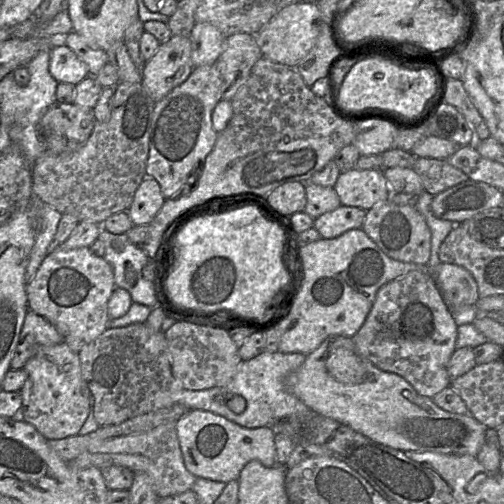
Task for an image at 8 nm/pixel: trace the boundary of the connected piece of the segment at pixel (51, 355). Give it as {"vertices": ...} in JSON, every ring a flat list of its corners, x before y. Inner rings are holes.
{"vertices":[[64,342,44,346,38,349,22,369,26,371,27,379,20,390,22,397,20,418,32,425,47,440,58,440,79,435,79,431,89,415,91,393,82,376,78,353,72,351]]}

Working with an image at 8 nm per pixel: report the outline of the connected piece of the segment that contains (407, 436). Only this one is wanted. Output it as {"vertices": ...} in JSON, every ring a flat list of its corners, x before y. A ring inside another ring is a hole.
{"vertices":[[331,335,318,348,306,355,304,363,285,379,286,388,302,401,310,410,344,424,354,431,378,442,401,451,434,452,439,454,470,455,476,457,486,442,488,428,473,416,454,414,438,407,432,398,420,395,411,384,401,376,383,371,362,357,352,337],[344,347,356,356,363,369,362,381,345,384,334,379,326,369,326,359,330,349]]}

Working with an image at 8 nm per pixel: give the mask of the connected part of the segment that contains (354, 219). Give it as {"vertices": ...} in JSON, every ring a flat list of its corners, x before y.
{"vertices":[[341,204,335,210,315,218,313,227,320,233,321,238,336,238,348,230,361,228,366,212,359,207,343,206]]}

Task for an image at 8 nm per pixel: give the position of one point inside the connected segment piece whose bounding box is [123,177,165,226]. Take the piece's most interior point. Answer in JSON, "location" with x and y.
{"location":[148,199]}

